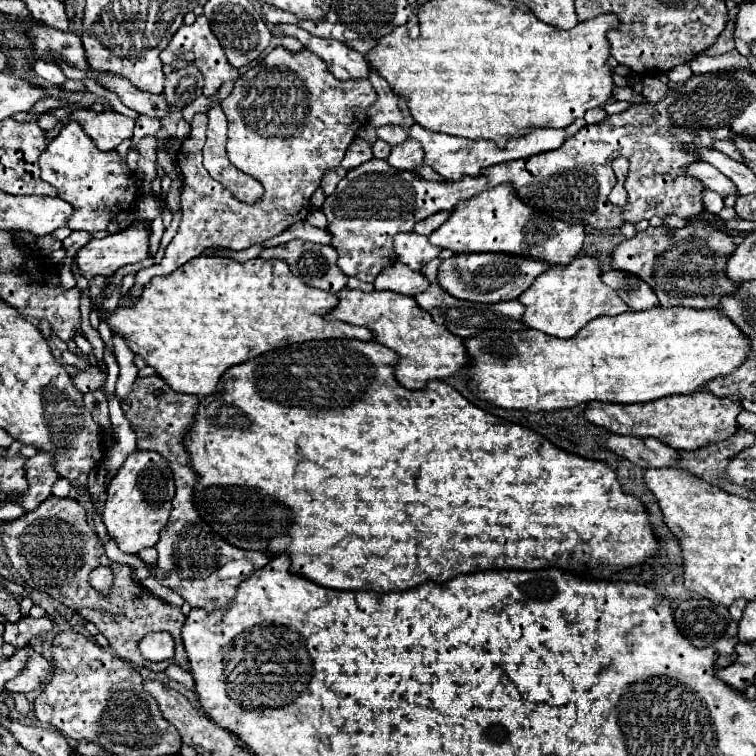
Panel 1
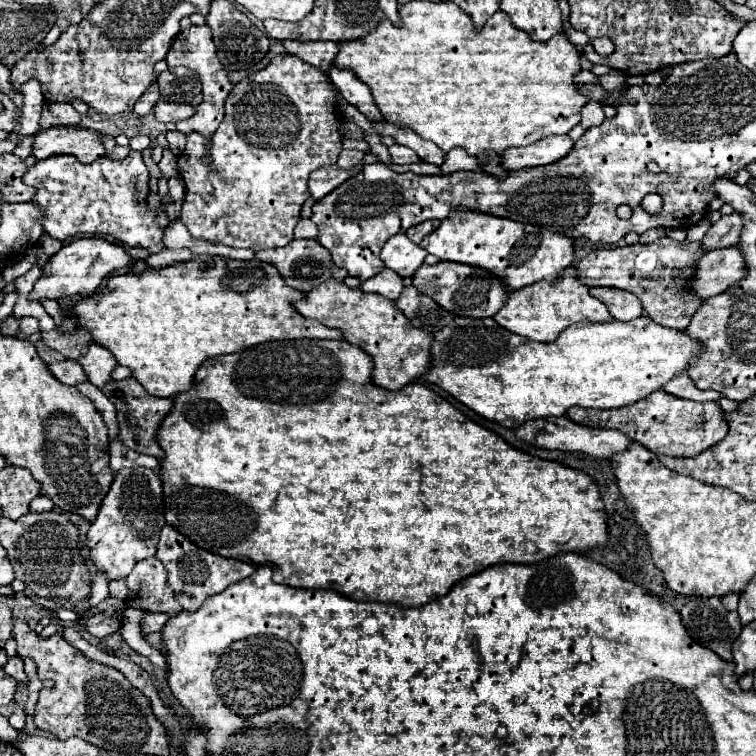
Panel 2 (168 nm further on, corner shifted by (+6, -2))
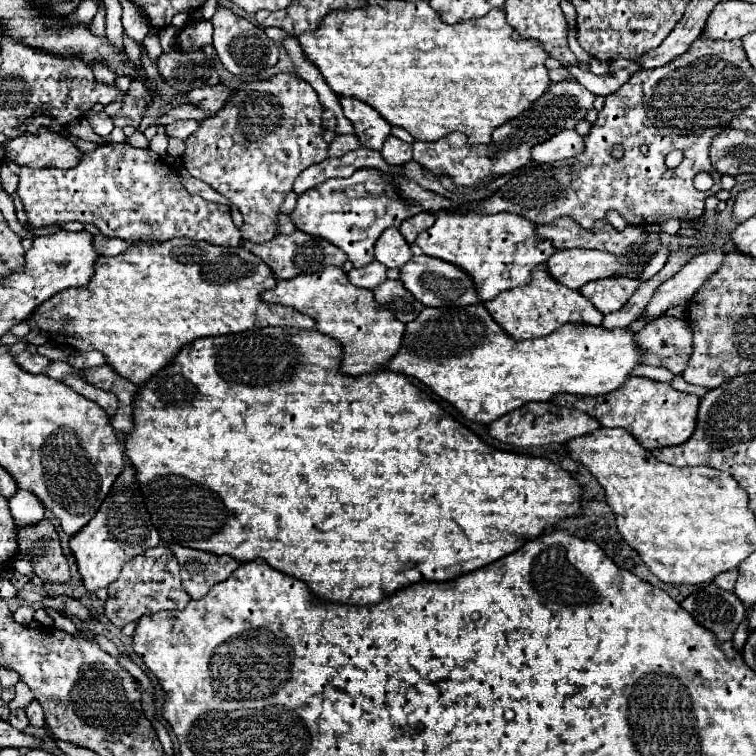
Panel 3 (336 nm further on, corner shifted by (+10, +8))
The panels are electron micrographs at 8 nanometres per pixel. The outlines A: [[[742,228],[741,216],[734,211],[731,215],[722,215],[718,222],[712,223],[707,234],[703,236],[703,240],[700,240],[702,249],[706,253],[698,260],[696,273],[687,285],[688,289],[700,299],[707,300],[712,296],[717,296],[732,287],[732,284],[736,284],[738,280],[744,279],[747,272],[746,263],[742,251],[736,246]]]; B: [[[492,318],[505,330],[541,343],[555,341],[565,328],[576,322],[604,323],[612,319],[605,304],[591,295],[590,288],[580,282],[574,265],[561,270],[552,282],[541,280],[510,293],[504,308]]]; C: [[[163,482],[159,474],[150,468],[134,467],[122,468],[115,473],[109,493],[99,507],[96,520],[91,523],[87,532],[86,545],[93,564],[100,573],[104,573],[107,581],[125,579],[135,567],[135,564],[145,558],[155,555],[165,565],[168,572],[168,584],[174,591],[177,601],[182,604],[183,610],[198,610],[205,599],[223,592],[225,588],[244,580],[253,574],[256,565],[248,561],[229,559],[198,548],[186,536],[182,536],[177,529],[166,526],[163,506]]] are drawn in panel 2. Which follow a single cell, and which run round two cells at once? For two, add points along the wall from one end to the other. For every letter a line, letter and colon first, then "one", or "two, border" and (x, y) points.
A: two, border (735, 245), (713, 249), (706, 253)
B: one
C: two, border (165, 524), (160, 531), (154, 554)

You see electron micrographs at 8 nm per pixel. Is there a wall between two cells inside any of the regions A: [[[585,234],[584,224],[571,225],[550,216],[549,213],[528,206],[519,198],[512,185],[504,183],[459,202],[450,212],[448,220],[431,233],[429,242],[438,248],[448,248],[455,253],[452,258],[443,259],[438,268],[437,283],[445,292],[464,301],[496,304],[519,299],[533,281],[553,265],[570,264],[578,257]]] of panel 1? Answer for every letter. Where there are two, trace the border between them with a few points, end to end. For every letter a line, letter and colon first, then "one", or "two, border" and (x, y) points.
A: two, border (455, 253), (503, 251), (540, 258), (553, 264)

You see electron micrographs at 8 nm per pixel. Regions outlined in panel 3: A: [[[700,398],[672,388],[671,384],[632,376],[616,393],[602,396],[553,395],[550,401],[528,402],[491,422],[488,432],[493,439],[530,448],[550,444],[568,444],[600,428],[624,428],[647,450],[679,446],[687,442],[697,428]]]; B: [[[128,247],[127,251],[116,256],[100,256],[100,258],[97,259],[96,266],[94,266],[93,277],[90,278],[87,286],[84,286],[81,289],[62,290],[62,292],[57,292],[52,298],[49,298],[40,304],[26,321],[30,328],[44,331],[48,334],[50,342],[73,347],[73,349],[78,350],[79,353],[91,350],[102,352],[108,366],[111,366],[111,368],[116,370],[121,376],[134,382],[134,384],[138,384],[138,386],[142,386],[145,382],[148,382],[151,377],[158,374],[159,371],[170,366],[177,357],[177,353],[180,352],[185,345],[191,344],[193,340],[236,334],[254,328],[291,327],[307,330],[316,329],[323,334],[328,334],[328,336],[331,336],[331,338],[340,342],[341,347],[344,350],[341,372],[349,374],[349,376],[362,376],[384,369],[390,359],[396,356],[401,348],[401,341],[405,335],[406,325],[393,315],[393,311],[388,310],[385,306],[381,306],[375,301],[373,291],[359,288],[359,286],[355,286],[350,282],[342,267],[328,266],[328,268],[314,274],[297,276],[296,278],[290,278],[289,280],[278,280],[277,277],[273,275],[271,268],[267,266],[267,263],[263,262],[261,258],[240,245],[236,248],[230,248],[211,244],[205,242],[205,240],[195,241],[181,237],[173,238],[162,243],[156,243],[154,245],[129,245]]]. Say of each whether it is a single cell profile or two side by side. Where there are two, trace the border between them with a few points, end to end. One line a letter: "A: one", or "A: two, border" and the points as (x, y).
A: two, border (549, 401), (559, 406), (588, 413), (597, 420), (601, 427)
B: two, border (278, 280), (261, 298), (269, 303), (294, 307), (308, 315), (316, 323), (316, 328)

